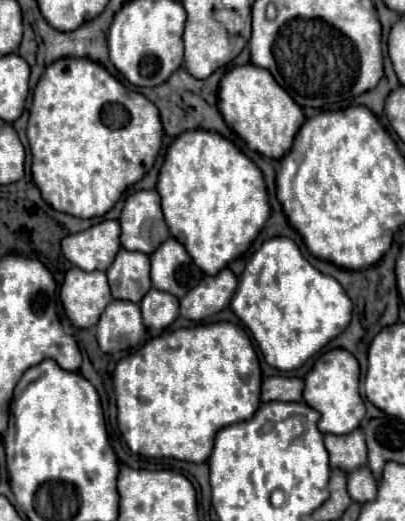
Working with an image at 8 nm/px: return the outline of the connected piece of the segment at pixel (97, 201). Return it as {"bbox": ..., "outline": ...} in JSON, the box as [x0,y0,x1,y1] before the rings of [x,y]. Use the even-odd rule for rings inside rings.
{"bbox":[27,59,161,219],"outline":[[[59,59],[41,75],[29,109],[27,137],[33,153],[33,179],[41,197],[57,211],[91,219],[105,215],[121,193],[137,183],[155,163],[161,147],[161,119],[157,107],[141,93],[129,91],[103,65],[91,59]]]}

